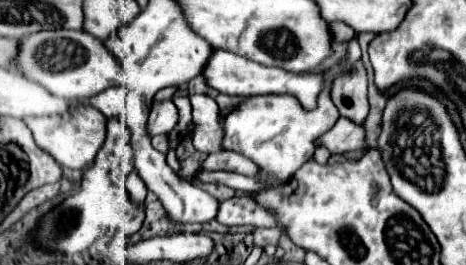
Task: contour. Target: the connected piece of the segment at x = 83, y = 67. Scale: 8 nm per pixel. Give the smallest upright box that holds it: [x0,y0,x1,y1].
[16,31,116,99]

